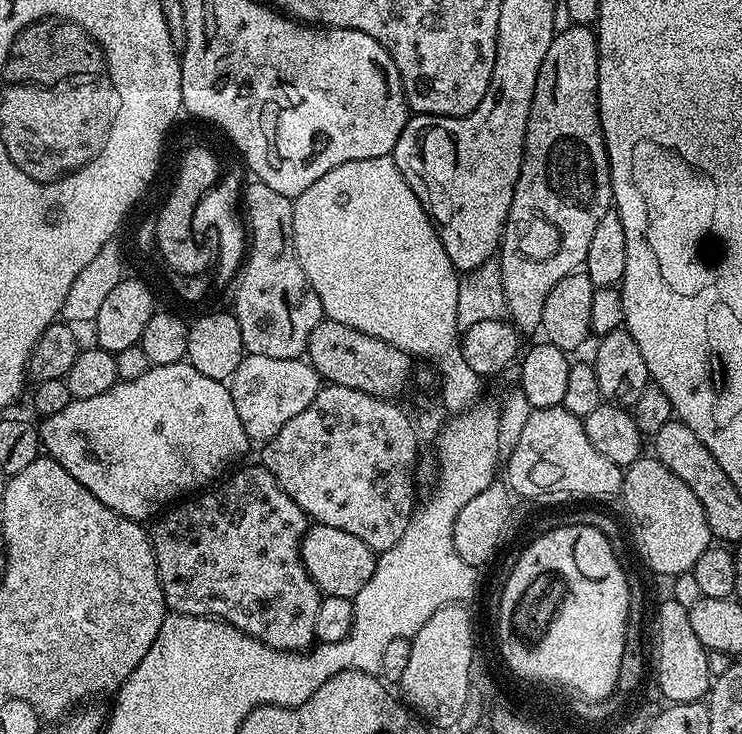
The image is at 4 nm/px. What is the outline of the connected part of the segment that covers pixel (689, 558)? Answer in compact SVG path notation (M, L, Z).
M641 458L624 469L623 500L632 519L636 548L641 558L660 576L675 578L683 572L691 572L694 562L698 562L713 543L702 502L698 502L694 490L690 490L682 478L666 470L660 460Z

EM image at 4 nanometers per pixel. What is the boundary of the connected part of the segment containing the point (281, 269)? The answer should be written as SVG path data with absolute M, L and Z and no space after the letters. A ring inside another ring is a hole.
M252 182L252 185L249 183L243 189L242 208L246 213L250 243L247 245L244 263L236 280L238 286L232 312L242 331L243 346L249 355L299 359L307 351L310 331L325 317L321 299L310 286L309 279L298 262L296 248L292 244L292 206L293 201L289 197L278 194L278 190L270 190L270 186L265 184Z

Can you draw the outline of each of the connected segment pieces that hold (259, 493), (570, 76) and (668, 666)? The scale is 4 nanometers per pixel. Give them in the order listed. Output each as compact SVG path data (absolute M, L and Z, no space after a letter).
M257 466L235 472L215 486L169 507L151 525L152 552L156 556L164 603L174 612L224 620L283 652L311 649L316 640L314 618L318 618L322 593L300 561L300 541L310 527L309 517L284 493L267 468Z
M573 26L556 33L550 42L550 50L546 50L542 70L538 70L538 86L534 90L534 102L530 110L522 170L498 249L508 316L521 333L527 334L540 328L542 306L550 290L558 286L566 274L583 269L586 250L590 250L590 237L594 235L602 214L610 211L613 204L608 151L604 145L598 106L596 33L588 26Z
M665 599L656 616L656 684L665 701L674 704L695 704L703 701L710 691L714 671L708 665L710 653L698 642L694 626L690 626L688 609L674 599Z

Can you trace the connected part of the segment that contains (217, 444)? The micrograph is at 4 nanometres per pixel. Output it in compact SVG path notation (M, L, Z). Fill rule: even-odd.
M187 362L145 369L133 380L121 379L98 398L72 400L60 412L72 424L71 432L84 435L78 462L71 464L68 472L98 502L137 522L151 521L177 498L207 489L250 447L225 381L206 378ZM104 412L108 412L108 420L104 420Z

